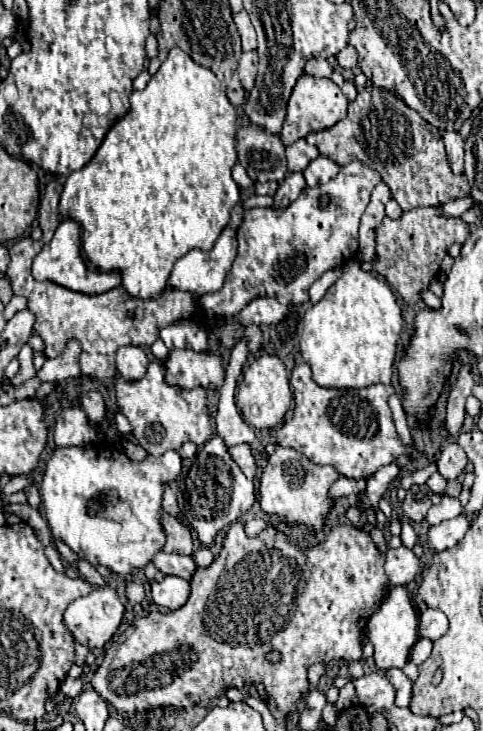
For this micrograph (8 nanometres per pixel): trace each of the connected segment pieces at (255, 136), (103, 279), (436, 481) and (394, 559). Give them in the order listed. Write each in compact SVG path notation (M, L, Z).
M241 126L237 132L239 164L245 166L253 180L281 182L287 172L285 144L279 134L271 134L261 126Z
M65 220L59 224L55 236L51 238L51 242L47 242L41 252L35 256L33 260L33 278L35 280L49 280L55 282L63 288L69 288L73 292L81 292L81 294L103 294L109 292L113 288L117 288L121 284L119 274L111 272L111 274L97 274L95 270L91 270L83 256L81 256L81 242L79 242L79 224L73 220Z
M435 472L435 474L431 474L429 476L429 480L427 480L427 486L431 488L431 492L433 494L443 494L445 492L445 478L439 474L439 472Z
M401 546L397 550L387 550L385 572L391 586L407 586L419 572L419 560L413 550Z

